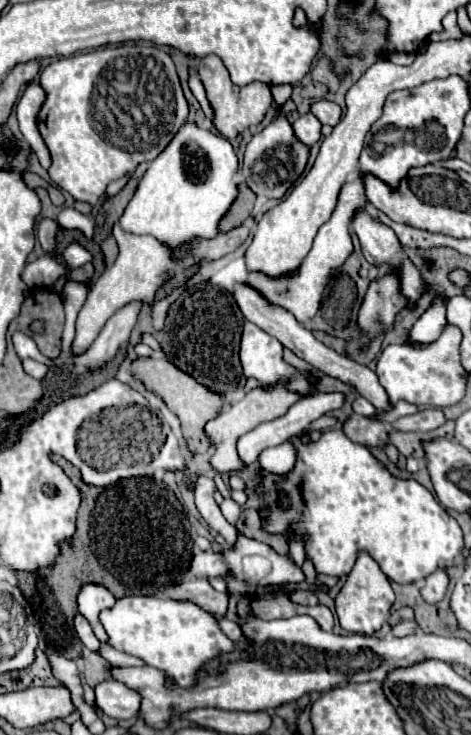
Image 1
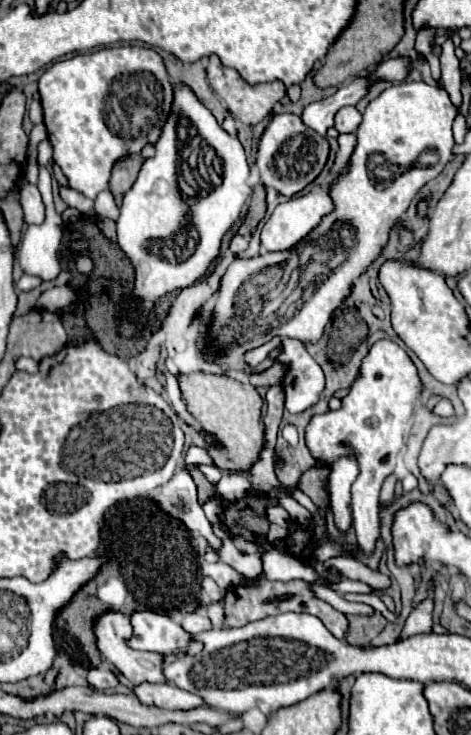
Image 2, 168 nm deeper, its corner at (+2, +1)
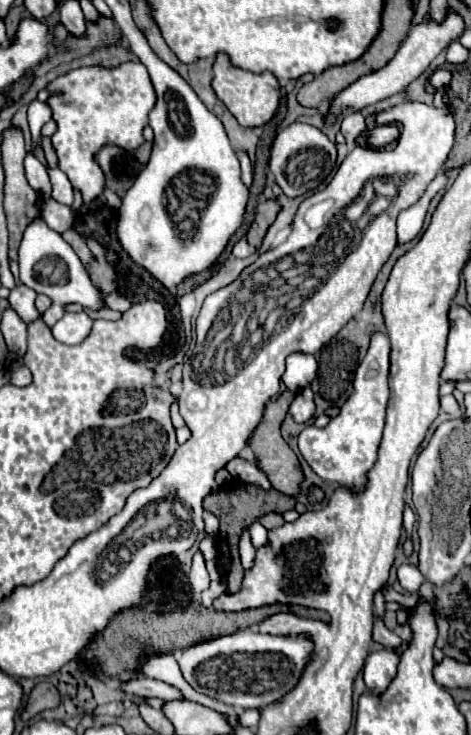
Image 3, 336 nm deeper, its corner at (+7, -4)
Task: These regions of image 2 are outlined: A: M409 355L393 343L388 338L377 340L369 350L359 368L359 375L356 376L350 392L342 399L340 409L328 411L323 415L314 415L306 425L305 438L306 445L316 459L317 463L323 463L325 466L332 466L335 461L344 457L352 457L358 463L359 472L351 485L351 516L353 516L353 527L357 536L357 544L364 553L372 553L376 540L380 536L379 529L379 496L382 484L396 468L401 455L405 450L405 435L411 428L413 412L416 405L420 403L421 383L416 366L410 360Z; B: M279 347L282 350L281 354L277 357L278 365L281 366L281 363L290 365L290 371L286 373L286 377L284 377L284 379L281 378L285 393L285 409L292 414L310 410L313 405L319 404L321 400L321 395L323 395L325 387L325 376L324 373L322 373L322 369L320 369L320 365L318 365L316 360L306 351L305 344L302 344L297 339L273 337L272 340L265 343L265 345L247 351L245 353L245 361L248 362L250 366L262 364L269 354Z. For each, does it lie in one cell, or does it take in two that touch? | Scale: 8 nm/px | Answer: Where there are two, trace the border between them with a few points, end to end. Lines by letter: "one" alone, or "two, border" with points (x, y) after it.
A: one
B: one

